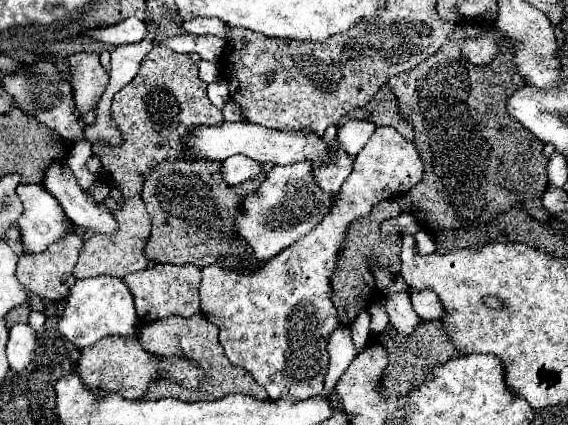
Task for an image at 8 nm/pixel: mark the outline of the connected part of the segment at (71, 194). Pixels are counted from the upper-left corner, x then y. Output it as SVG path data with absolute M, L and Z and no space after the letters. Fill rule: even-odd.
M49 164L43 174L43 186L57 198L65 216L81 226L91 228L95 234L111 234L117 222L103 204L97 204L89 190L83 190L67 164Z

